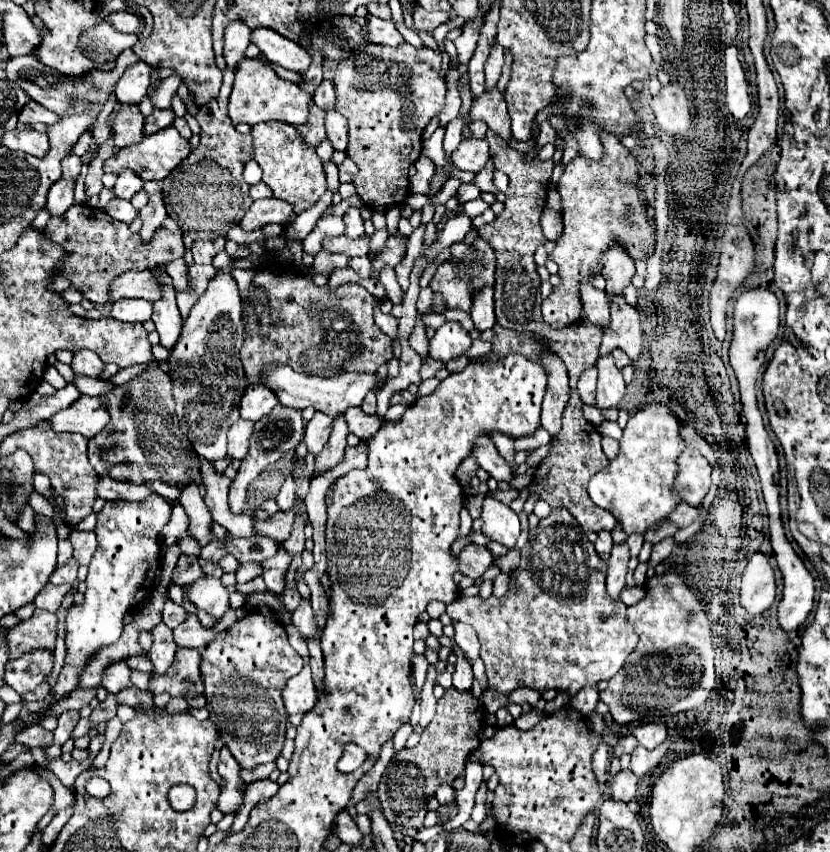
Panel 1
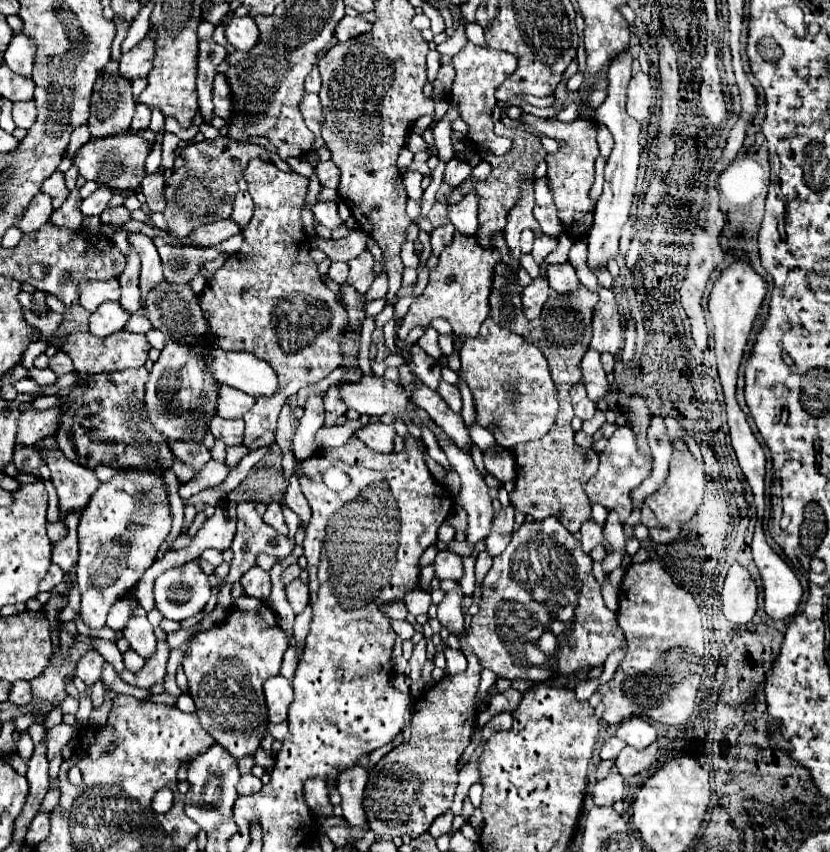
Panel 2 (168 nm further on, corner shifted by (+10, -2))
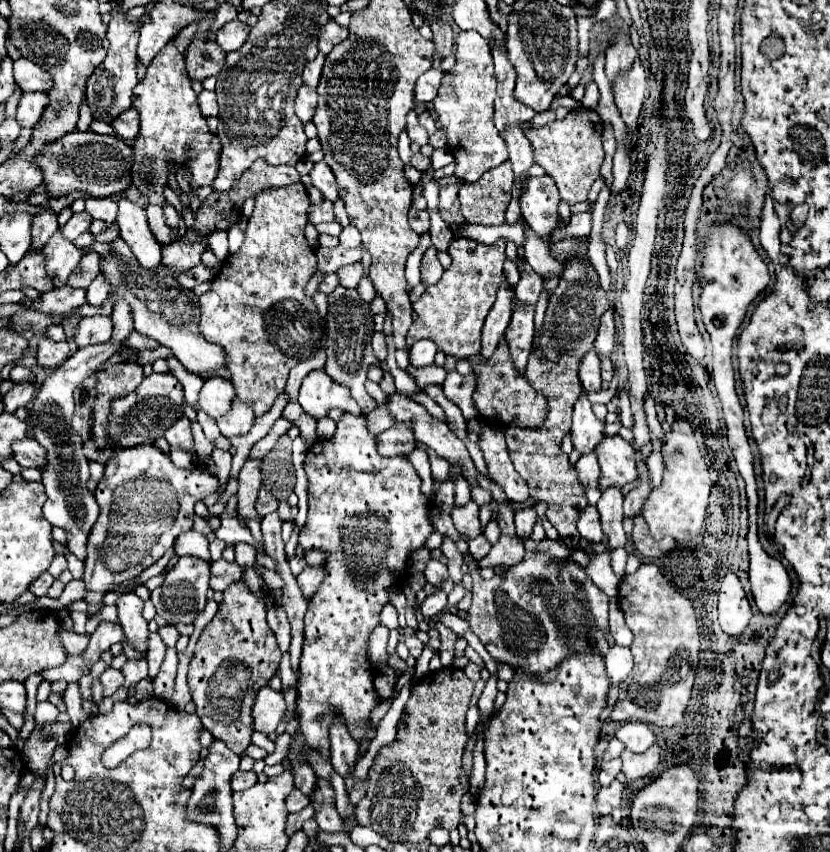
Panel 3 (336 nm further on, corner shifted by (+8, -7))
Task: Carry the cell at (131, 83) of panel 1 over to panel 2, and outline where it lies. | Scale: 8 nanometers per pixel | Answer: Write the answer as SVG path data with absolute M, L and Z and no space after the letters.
M142 39L132 51L124 53L120 57L120 75L126 77L128 81L136 79L136 77L146 77L148 71L152 69L152 41L150 39Z

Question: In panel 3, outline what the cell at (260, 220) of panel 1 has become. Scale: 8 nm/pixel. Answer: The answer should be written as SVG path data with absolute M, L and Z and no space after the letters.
M174 240L162 246L160 266L170 270L172 274L180 274L184 270L194 268L200 262L202 252L204 252L204 244L186 244L184 240Z

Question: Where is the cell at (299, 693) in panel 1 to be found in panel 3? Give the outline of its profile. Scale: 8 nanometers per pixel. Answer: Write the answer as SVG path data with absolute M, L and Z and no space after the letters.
M270 686L260 688L256 702L252 706L252 728L264 734L276 732L284 716L284 710L286 710L286 702L280 696L280 692L272 690Z

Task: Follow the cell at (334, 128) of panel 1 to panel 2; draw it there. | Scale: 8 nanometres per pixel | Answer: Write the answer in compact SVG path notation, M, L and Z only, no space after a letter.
M306 93L302 103L300 103L300 111L302 111L302 117L304 117L308 129L314 135L320 135L320 129L322 129L322 105L320 105L320 97Z

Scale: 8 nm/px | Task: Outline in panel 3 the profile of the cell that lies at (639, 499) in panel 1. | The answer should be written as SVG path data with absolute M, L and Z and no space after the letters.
M604 436L594 448L602 470L602 490L608 486L626 486L638 478L634 448L622 436Z

